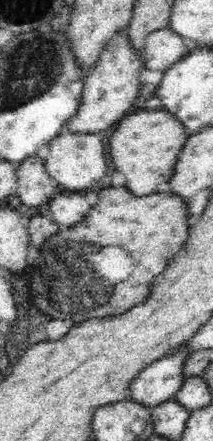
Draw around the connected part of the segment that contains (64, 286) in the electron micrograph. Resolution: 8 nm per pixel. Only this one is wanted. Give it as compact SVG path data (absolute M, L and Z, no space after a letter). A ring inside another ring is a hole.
M126 186L96 190L98 201L90 213L74 225L58 224L59 231L39 248L38 263L34 268L27 267L30 269L28 285L34 291L32 305L44 315L72 319L76 325L92 318L120 315L144 301L154 277L166 269L174 253L186 243L190 228L186 205L178 195L164 192L138 197ZM116 269L120 269L120 273L124 269L126 273L120 281L112 277Z

